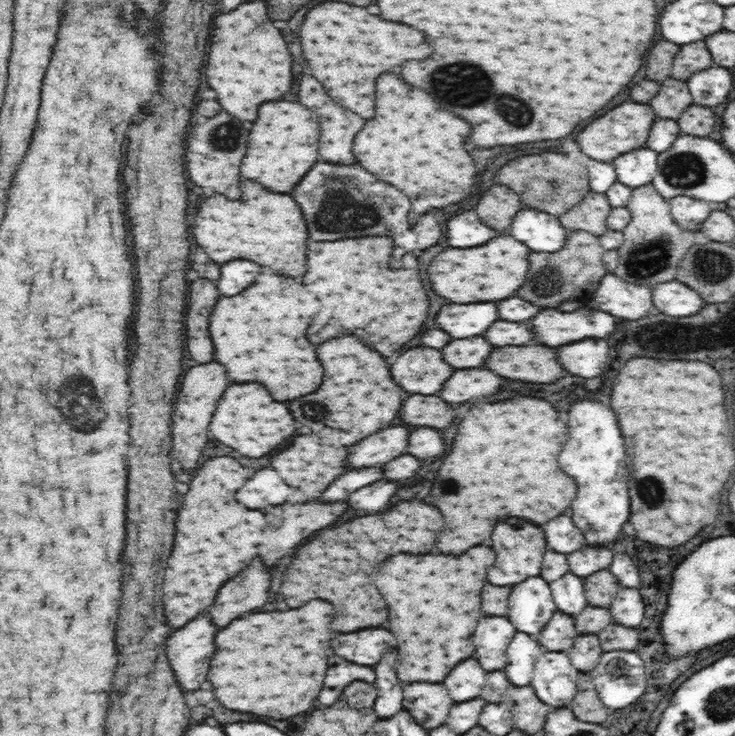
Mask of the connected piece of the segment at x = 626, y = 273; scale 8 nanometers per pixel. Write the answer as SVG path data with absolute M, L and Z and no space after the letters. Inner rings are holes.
M651 183L633 188L632 196L625 206L631 214L631 221L623 228L623 243L616 249L619 264L611 271L630 284L650 288L676 278L680 261L696 244L694 231L684 230L671 216L670 203Z

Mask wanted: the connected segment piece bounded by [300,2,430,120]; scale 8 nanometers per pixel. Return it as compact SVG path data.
M320 4L312 8L300 26L302 50L308 74L320 80L340 106L360 114L362 118L374 116L374 86L382 72L404 64L406 60L422 60L430 54L430 46L422 32L406 24L382 20L368 14L364 8L352 4Z

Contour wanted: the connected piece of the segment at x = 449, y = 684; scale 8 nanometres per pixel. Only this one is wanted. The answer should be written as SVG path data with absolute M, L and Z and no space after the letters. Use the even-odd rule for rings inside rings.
M476 660L460 662L444 680L444 686L448 688L452 700L456 702L478 698L484 684L486 684L486 672L480 668Z

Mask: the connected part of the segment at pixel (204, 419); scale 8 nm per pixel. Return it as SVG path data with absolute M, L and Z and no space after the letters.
M218 362L192 366L192 368L184 374L180 392L177 392L175 403L173 403L171 426L172 456L180 462L182 468L192 470L192 468L198 466L200 452L206 448L210 418L212 418L212 414L214 414L214 410L216 410L218 400L222 398L224 390L228 388L228 384L232 384L232 382L228 380L224 366L218 364Z

